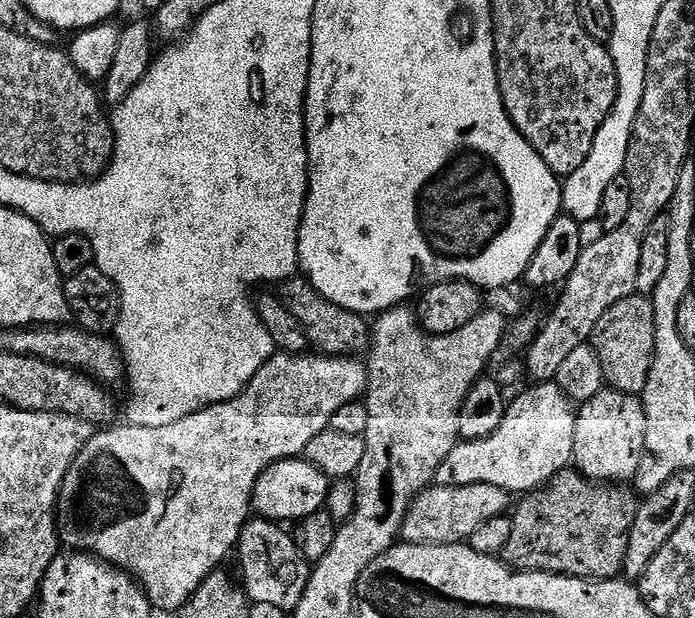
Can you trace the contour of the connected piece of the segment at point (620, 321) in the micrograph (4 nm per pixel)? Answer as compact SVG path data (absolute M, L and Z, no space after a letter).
M635 292L618 300L614 307L596 321L593 339L606 340L600 357L605 383L615 391L628 395L640 395L648 380L653 352L655 352L654 311L651 297Z

